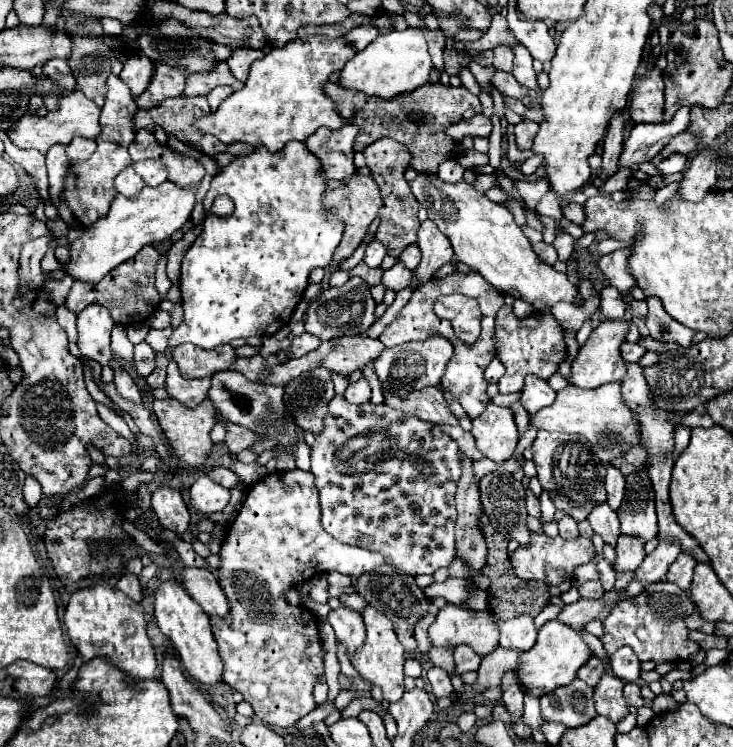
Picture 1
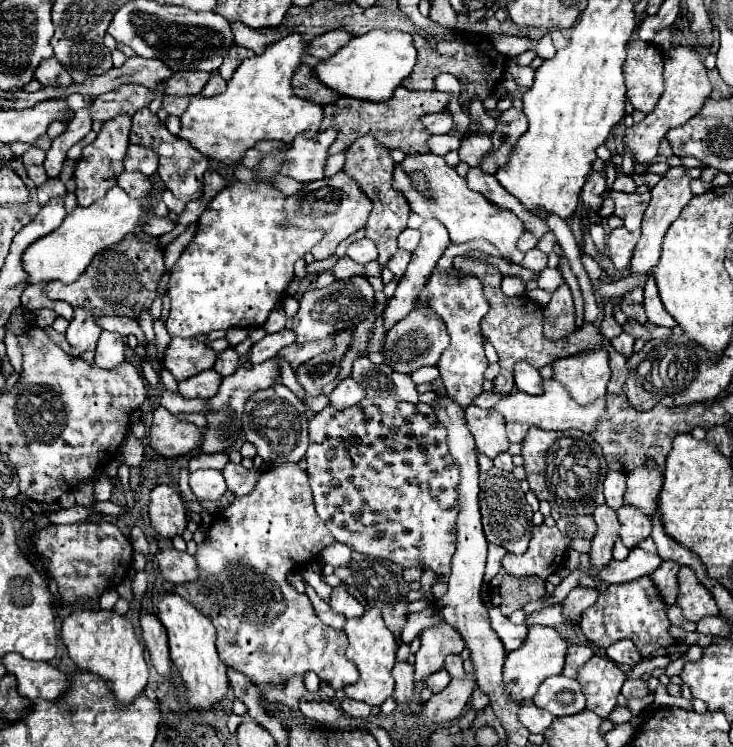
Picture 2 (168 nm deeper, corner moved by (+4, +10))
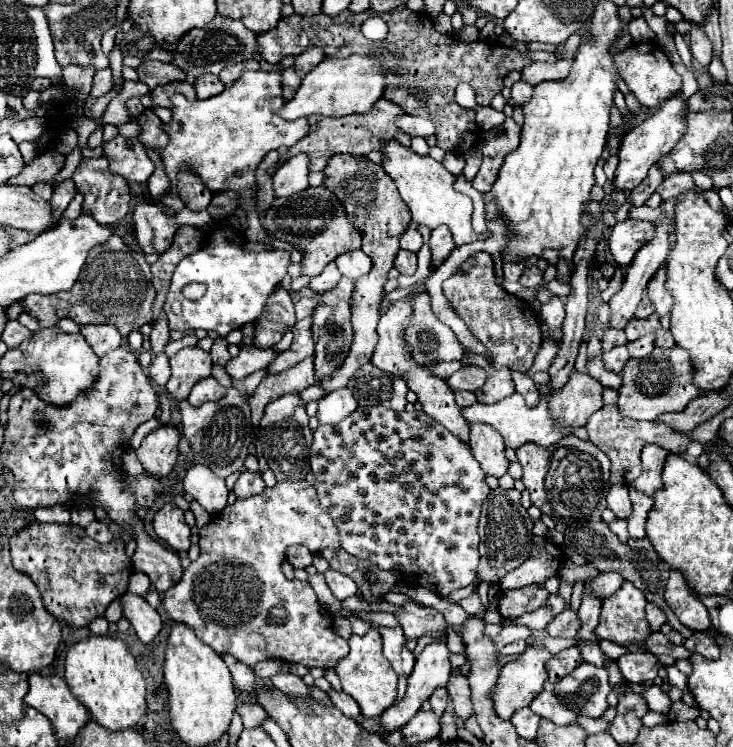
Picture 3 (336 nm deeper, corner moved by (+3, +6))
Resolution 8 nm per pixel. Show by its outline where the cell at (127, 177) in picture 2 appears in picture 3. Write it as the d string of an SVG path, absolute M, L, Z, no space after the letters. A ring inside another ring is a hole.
M148 194L134 196L134 200L136 200L134 212L132 212L134 234L144 252L158 252L158 254L164 252L170 246L176 230L182 224L202 228L202 224L212 222L212 218L206 210L192 212L192 210L184 208L178 216L166 216L158 208L158 204L154 204L148 198Z

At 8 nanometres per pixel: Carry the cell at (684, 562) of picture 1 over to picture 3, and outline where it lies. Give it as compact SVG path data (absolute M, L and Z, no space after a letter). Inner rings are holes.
M648 602L648 604L646 604L646 618L650 620L650 626L652 626L654 632L656 632L656 630L660 630L660 626L666 622L666 612L664 612L660 606L656 606L654 602Z

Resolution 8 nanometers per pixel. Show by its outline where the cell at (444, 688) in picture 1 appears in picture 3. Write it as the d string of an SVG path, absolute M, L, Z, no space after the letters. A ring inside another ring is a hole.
M436 688L434 694L430 696L430 704L432 704L432 710L438 712L438 714L444 713L444 708L448 704L448 692L446 688Z

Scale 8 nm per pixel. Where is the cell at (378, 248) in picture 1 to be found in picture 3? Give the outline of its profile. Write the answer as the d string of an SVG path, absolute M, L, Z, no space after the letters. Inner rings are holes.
M352 250L352 252L340 254L336 258L336 264L338 264L338 270L342 272L342 276L348 276L352 280L358 280L366 272L370 272L372 258L368 254L364 254L362 250Z

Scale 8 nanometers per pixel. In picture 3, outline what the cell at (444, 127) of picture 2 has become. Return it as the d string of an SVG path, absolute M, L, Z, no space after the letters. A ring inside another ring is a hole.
M404 114L404 116L398 118L398 128L404 130L406 134L410 134L410 136L422 136L422 138L428 138L428 136L436 134L434 122L430 118L410 116L410 114Z

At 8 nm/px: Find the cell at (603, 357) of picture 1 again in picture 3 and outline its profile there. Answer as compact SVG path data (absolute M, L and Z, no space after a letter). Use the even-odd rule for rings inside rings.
M574 370L568 382L548 394L554 418L564 426L584 426L588 416L604 406L604 386L586 372Z

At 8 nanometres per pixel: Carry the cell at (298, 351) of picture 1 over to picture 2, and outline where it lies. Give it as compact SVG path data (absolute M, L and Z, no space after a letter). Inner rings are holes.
M281 330L277 334L267 334L263 340L255 342L247 354L249 364L261 364L265 360L271 360L281 348L289 346L295 342L295 332L293 330Z

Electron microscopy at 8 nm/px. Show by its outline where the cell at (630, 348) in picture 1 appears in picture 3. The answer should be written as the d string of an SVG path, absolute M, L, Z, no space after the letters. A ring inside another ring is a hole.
M614 346L612 350L604 352L602 358L606 360L606 368L614 368L614 372L622 372L622 368L624 368L626 360L630 358L630 354L628 354L626 346Z

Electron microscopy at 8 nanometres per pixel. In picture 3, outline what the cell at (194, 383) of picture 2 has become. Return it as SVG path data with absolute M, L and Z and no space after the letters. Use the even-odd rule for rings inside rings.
M206 378L206 380L200 380L194 388L192 388L192 392L190 392L190 396L188 396L188 402L192 404L192 406L200 406L200 404L204 404L204 402L208 402L208 400L220 400L222 396L226 394L226 388L224 386L220 386L218 382L216 382L216 378Z

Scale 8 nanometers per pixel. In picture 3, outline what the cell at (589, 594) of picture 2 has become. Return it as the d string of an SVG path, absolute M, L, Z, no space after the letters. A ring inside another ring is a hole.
M572 608L562 610L548 626L546 626L550 636L560 636L560 638L576 638L578 630L580 630L580 620L578 620L578 612L574 612Z

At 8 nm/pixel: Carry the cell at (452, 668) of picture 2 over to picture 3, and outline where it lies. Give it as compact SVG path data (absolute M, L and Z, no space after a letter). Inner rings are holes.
M450 674L450 680L448 680L446 690L448 690L450 698L452 698L452 704L454 704L456 714L458 714L462 720L466 720L466 718L472 714L470 686L468 686L466 676L462 676L462 674Z

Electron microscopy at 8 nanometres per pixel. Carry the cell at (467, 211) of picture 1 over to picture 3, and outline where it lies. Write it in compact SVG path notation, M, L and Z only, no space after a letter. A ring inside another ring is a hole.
M390 142L384 148L382 166L388 172L388 176L394 180L394 184L398 186L402 200L406 202L406 206L412 212L414 224L424 224L430 230L440 224L446 224L452 232L456 246L462 246L462 244L468 244L474 240L486 240L490 236L488 230L484 234L476 234L472 230L472 226L470 226L472 200L470 200L470 196L466 196L454 188L456 178L444 168L444 164L432 160L430 156L420 156L420 154L412 152L410 148L400 146L398 142Z

